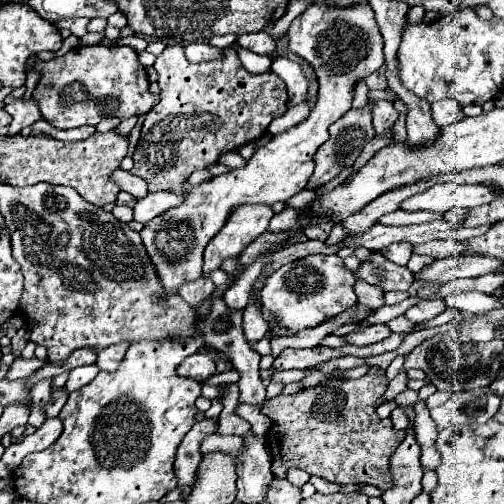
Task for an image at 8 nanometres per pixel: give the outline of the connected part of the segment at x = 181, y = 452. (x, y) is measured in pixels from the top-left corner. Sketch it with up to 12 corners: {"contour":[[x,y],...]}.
{"contour":[[209,419],[195,423],[177,449],[173,471],[186,500],[201,459],[203,437],[217,431]]}

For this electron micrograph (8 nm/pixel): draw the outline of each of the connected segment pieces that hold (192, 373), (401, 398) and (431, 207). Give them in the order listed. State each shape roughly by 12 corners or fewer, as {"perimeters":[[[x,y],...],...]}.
{"perimeters":[[[207,353],[185,359],[179,367],[181,377],[207,381],[215,375],[215,361]],[[405,389],[395,397],[399,407],[417,405],[417,391]],[[437,183],[405,199],[403,211],[447,213],[495,199],[480,184]]]}

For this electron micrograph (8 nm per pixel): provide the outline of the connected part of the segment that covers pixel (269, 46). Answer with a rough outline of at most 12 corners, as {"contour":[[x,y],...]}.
{"contour":[[243,33],[237,43],[257,55],[271,55],[275,39],[261,33]]}

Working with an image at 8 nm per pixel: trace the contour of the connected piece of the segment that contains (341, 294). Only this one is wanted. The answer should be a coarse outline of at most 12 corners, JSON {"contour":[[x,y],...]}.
{"contour":[[337,255],[283,265],[261,309],[289,335],[357,303]]}

